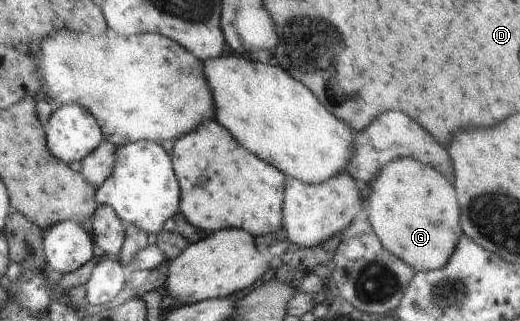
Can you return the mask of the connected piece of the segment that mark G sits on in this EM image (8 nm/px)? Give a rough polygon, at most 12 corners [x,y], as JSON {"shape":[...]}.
{"shape":[[394,158],[371,182],[381,244],[415,272],[443,268],[463,232],[455,187]]}

